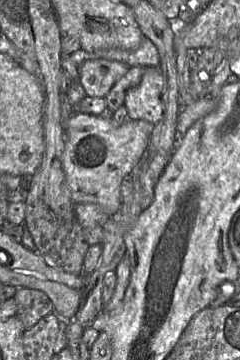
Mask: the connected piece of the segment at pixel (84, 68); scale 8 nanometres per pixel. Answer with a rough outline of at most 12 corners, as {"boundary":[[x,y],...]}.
{"boundary":[[106,58],[84,60],[83,92],[105,97],[129,66]]}

